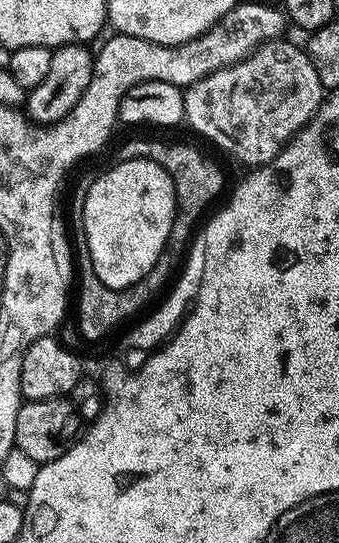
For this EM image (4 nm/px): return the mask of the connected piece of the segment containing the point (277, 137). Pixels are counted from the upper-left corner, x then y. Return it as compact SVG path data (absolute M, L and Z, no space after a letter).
M285 39L268 40L266 44L261 44L257 47L246 60L240 60L238 64L232 64L226 68L215 70L211 74L207 74L207 78L203 78L199 82L195 82L184 89L185 120L187 124L190 124L199 135L206 136L211 143L218 144L223 151L230 152L235 159L242 160L243 163L249 164L248 166L260 166L271 163L284 150L285 145L308 124L310 118L316 114L318 108L321 106L323 89L319 82L319 74L315 74L315 66L311 66L311 58L309 57L308 51L302 45L300 48L299 45L292 44L291 41Z

